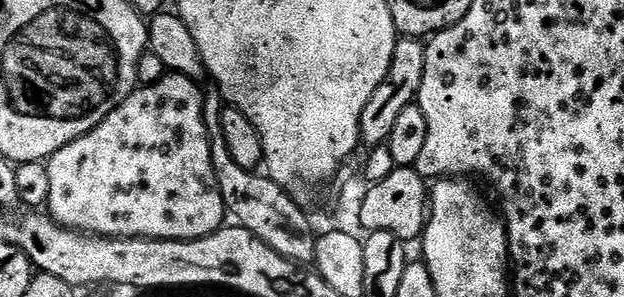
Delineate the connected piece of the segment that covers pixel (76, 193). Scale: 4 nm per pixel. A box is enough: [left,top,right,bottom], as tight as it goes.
[46,74,226,240]

